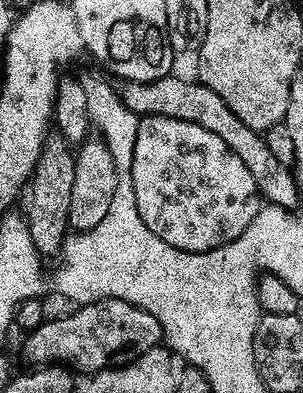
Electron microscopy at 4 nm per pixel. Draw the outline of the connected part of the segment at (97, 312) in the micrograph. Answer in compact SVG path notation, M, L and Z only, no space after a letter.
M93 301L77 309L80 309L77 313L61 321L45 320L38 331L23 338L24 357L29 366L58 365L77 374L95 375L132 365L150 350L161 348L164 341L164 328L158 319L154 319L154 315L150 315L150 311L142 307L134 307L125 301Z

